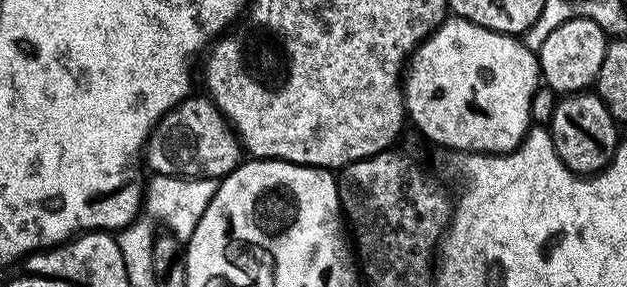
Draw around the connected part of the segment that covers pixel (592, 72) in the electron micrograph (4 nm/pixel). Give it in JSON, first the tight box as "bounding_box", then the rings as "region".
{"bounding_box":[536,18,607,96],"region":[[[573,18],[560,24],[556,32],[542,39],[542,46],[536,52],[541,81],[559,96],[589,91],[598,81],[607,41],[600,25],[590,19]]]}

